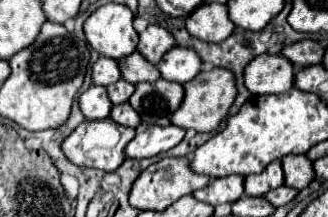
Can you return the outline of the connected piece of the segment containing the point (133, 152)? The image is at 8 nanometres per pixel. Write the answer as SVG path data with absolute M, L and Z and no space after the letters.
M137 126L137 136L127 144L125 152L129 158L153 158L159 156L173 146L177 146L185 136L185 130L177 126Z

